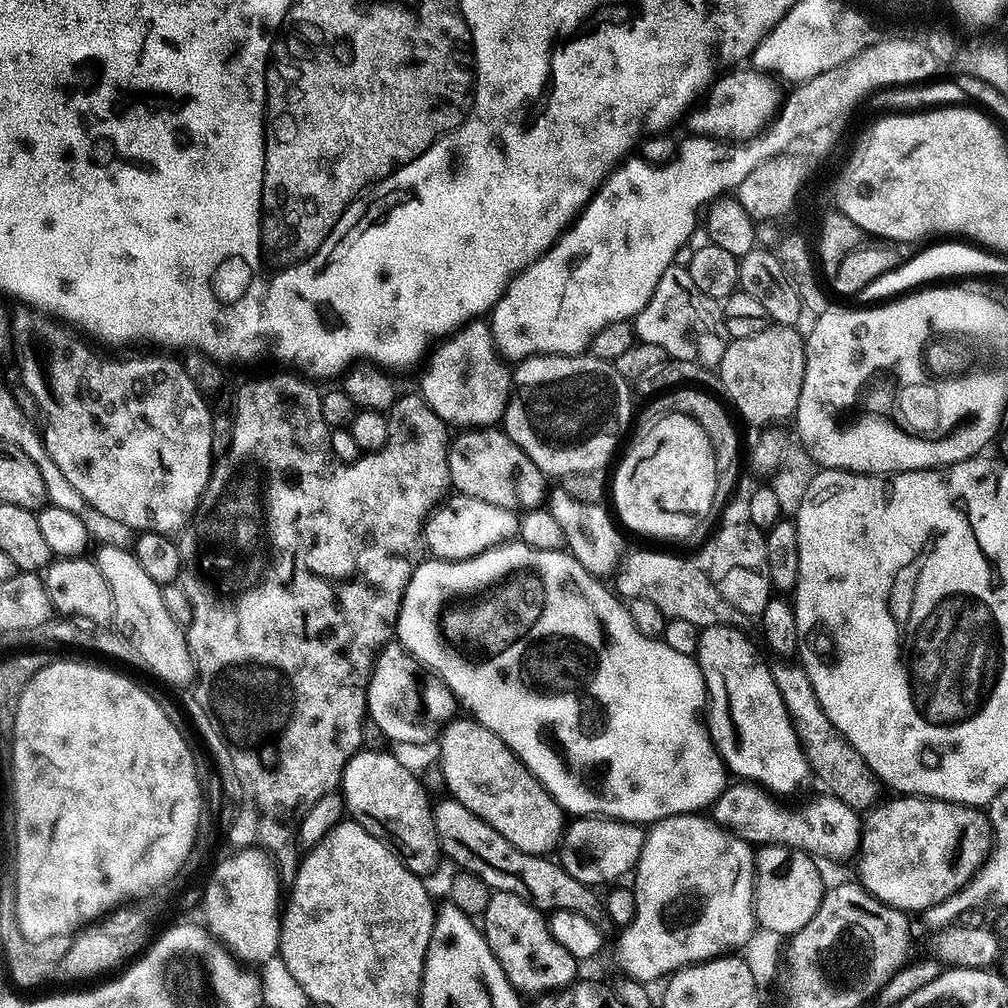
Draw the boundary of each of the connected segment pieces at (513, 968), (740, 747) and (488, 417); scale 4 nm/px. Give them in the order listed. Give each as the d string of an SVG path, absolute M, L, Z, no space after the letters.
M493 891L490 906L486 906L484 911L482 931L486 942L512 987L521 994L556 994L577 979L577 960L572 957L570 950L566 950L566 946L557 942L548 922L549 917L539 908L509 892Z
M719 624L703 629L700 633L696 663L699 664L704 681L708 687L706 705L706 724L710 729L712 745L724 762L725 769L736 775L735 779L759 786L769 793L792 792L810 780L808 759L804 756L804 748L796 736L796 728L788 716L786 706L782 702L782 694L778 686L774 686L772 669L764 665L756 648L740 633L739 627L730 624Z
M475 318L456 328L431 349L428 358L418 392L445 424L457 424L457 429L467 430L490 428L503 421L513 390L512 372L504 357L496 351L492 326L487 319Z

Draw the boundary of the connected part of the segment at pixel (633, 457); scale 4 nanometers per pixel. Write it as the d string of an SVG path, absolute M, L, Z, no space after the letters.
M682 414L661 416L643 431L628 453L619 457L616 477L611 477L610 500L616 503L615 515L625 529L644 536L661 536L664 540L688 536L718 500L710 438L706 438L698 422Z

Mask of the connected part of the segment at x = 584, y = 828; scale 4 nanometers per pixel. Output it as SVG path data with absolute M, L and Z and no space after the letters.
M581 816L573 819L565 827L558 845L558 862L580 883L591 886L598 884L615 885L624 875L635 869L638 858L642 854L645 829L639 824L631 824L628 820L610 820L602 816Z

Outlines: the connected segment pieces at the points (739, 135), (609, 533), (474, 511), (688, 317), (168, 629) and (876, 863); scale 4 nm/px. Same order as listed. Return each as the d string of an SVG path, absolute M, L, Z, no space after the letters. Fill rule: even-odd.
M755 70L747 71L729 71L727 74L721 75L707 89L706 95L695 105L697 108L688 116L689 133L729 142L739 142L750 140L764 130L777 111L778 96L776 100L776 92L768 85L769 77L767 75Z
M559 486L553 488L553 492L551 489L547 493L546 507L550 514L554 514L558 526L562 526L567 551L572 553L575 560L582 562L582 566L586 566L586 570L593 576L607 577L607 572L609 575L615 571L617 563L626 552L624 540L620 537L621 529L613 513L609 509L608 513L604 504L583 504L570 498L570 494L566 494L563 488Z
M452 494L428 513L422 531L422 544L427 551L428 548L432 551L429 553L437 560L465 560L482 554L482 550L490 550L499 544L508 543L519 533L519 530L520 516L517 513L506 510L502 506L494 506L494 502L484 502L482 498Z
M670 267L662 278L658 278L658 286L654 286L654 294L645 308L634 318L634 331L637 341L654 342L654 346L662 346L669 358L689 360L705 366L719 365L722 354L728 349L730 339L724 325L724 309L721 301L706 298L698 286L694 286L694 278L690 278L687 268Z
M103 543L96 549L94 562L102 578L106 578L110 588L116 588L116 592L120 592L120 596L115 599L120 600L120 623L116 626L119 634L124 635L136 647L137 654L144 659L144 664L150 671L157 672L162 679L169 680L172 684L191 685L196 674L196 665L192 662L192 655L188 653L185 629L176 624L174 618L170 618L170 610L164 612L166 602L160 604L164 599L163 587L157 585L152 588L154 578L144 580L146 570L142 570L135 551L124 546ZM120 576L128 576L128 580L120 580Z
M907 794L892 799L896 800L885 799L877 803L863 817L860 844L854 856L856 876L860 879L857 881L865 892L891 908L898 908L905 914L920 914L925 908L950 898L950 894L954 894L967 880L972 879L972 873L984 864L984 859L993 846L992 823L976 806Z

